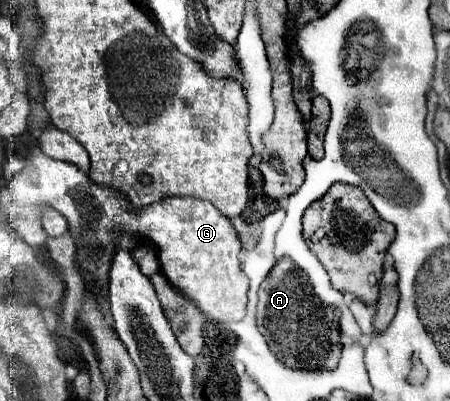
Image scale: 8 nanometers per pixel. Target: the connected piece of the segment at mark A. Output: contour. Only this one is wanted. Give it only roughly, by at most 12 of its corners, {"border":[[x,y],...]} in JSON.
{"border":[[279,260],[257,326],[287,366],[333,370],[339,310]]}

